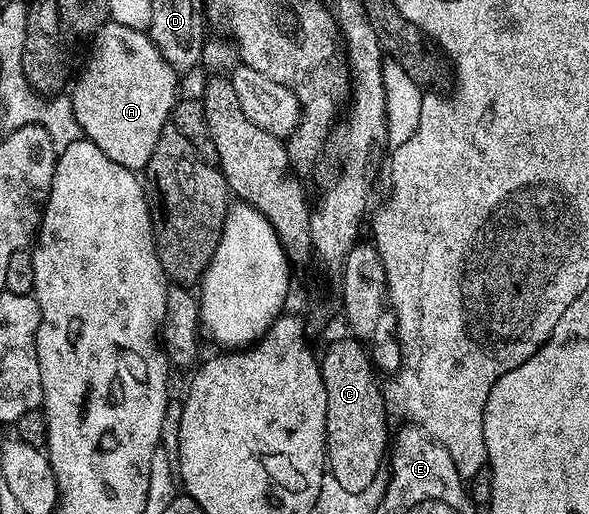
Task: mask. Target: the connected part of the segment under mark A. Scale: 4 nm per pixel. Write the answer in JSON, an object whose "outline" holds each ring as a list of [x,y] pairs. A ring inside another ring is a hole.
{"outline":[[[106,21],[98,29],[91,40],[93,52],[89,55],[89,64],[85,72],[76,79],[71,87],[71,98],[74,105],[75,117],[81,127],[84,138],[91,140],[111,161],[123,165],[131,172],[137,173],[149,164],[151,153],[159,141],[161,131],[170,122],[173,105],[179,98],[177,92],[178,72],[163,58],[161,50],[153,44],[145,31],[136,31],[127,25],[119,25]]]}

